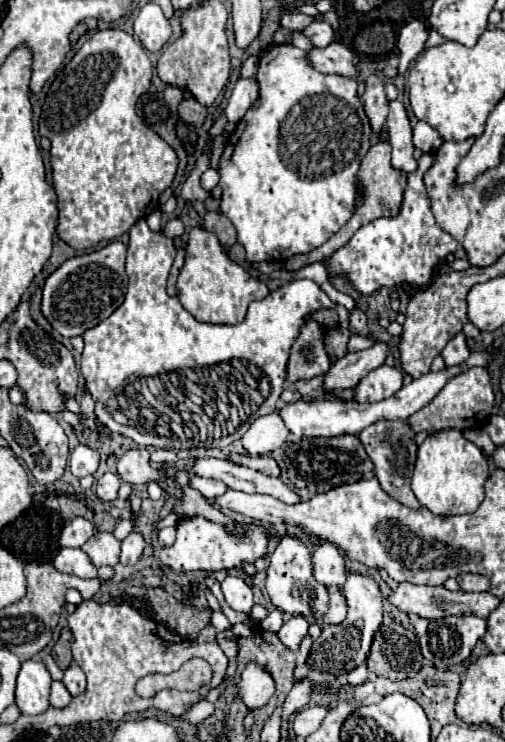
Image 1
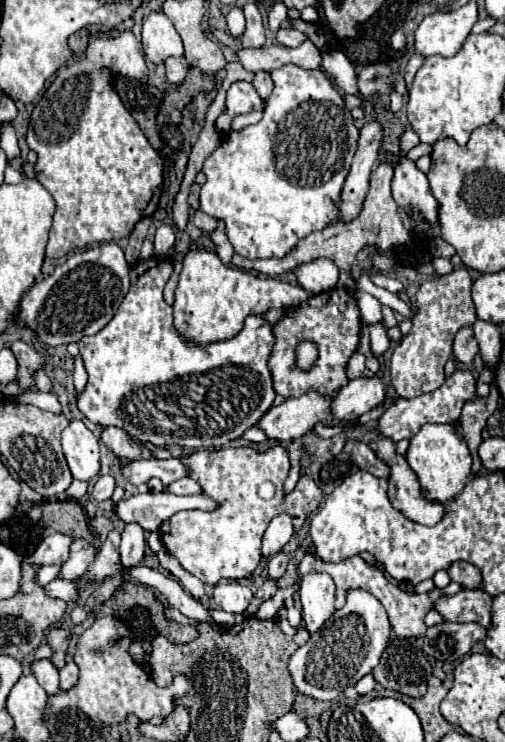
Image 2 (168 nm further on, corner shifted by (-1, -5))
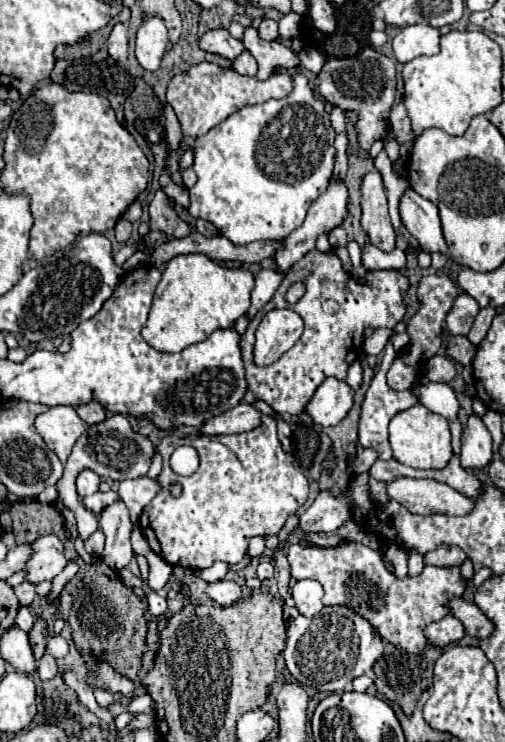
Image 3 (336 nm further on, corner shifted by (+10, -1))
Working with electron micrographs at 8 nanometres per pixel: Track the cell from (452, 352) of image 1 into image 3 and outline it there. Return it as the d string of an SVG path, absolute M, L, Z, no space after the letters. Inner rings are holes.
M462 291L454 299L452 309L446 317L446 331L450 335L468 335L478 311L480 311L480 305L468 293Z

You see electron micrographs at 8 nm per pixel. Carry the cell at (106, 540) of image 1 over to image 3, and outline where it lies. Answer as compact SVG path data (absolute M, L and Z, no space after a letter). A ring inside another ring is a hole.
M42 535L30 545L32 545L32 557L24 565L26 581L34 585L42 581L52 581L68 563L60 539L56 535Z

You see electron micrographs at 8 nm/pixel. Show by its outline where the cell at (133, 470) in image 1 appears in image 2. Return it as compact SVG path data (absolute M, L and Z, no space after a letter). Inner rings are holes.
M105 427L101 439L119 459L141 459L139 443L135 439L131 439L123 429Z

